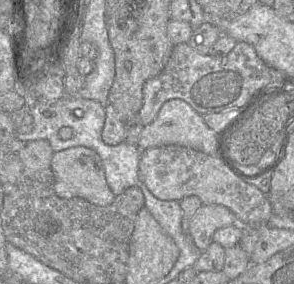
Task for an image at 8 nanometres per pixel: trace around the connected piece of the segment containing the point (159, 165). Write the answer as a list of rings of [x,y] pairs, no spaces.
[[[165,145],[141,150],[139,177],[160,200],[180,202],[186,197],[196,196],[204,205],[227,207],[240,225],[269,222],[272,216],[272,206],[267,195],[235,175],[218,156],[210,156],[190,147]]]

